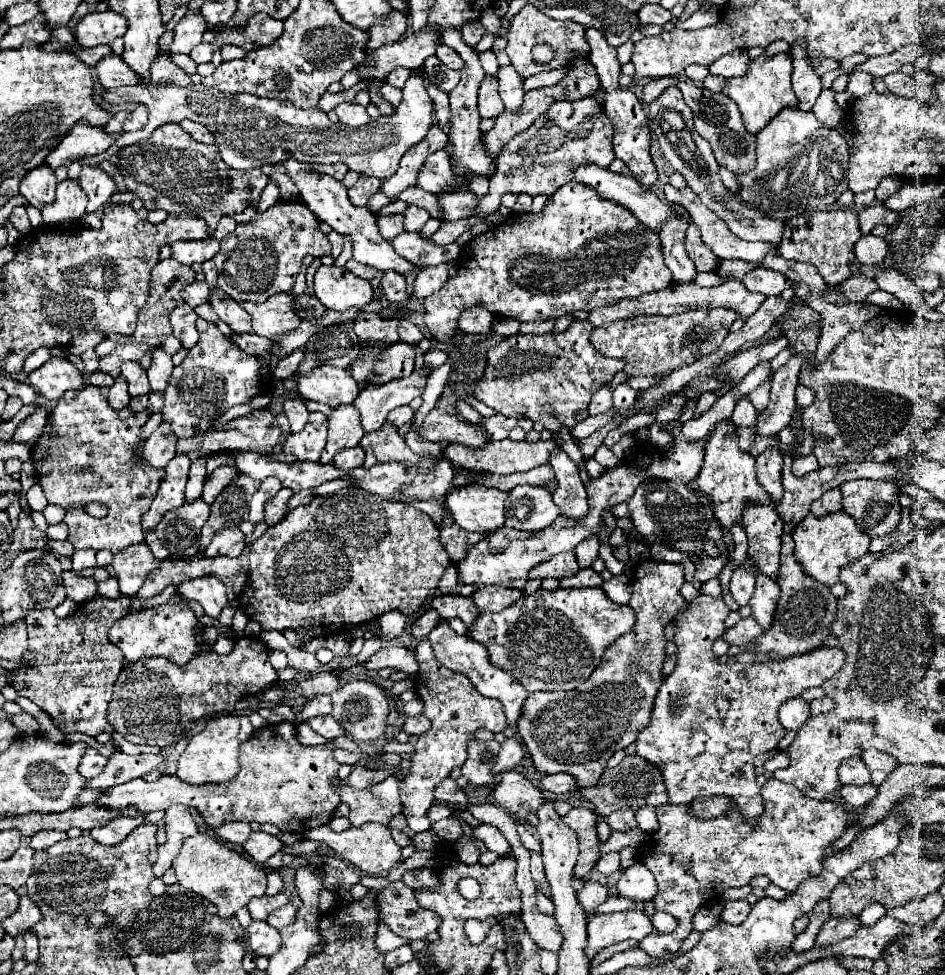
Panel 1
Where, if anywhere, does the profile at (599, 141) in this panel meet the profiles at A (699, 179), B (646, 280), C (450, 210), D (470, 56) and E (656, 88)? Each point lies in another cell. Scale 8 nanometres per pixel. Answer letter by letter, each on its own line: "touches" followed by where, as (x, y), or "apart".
A: apart
B: touches (559, 188)
C: touches (464, 217)
D: touches (496, 169)
E: apart

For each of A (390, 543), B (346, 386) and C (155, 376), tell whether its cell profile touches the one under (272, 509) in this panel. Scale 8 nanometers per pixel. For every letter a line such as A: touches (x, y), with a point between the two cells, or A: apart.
A: touches (280, 521)
B: apart
C: apart

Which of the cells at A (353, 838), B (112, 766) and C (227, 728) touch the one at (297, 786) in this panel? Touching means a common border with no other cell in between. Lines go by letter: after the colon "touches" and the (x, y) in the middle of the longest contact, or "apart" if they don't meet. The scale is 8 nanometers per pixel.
A: touches (314, 827)
B: touches (125, 781)
C: touches (214, 782)

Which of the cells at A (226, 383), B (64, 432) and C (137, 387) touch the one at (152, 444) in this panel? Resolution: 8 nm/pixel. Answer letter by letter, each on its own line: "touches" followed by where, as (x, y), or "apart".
A: touches (171, 428)
B: touches (146, 460)
C: apart

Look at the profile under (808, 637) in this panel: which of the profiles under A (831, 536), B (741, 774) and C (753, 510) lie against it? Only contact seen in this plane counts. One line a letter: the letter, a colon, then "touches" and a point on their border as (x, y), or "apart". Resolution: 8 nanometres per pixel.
A: touches (802, 566)
B: touches (802, 653)
C: touches (779, 556)

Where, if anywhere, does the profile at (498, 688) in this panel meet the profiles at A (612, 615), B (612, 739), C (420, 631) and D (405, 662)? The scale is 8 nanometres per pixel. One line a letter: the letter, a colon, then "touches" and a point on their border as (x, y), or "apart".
A: touches (497, 665)
B: touches (521, 711)
C: touches (433, 629)
D: apart

